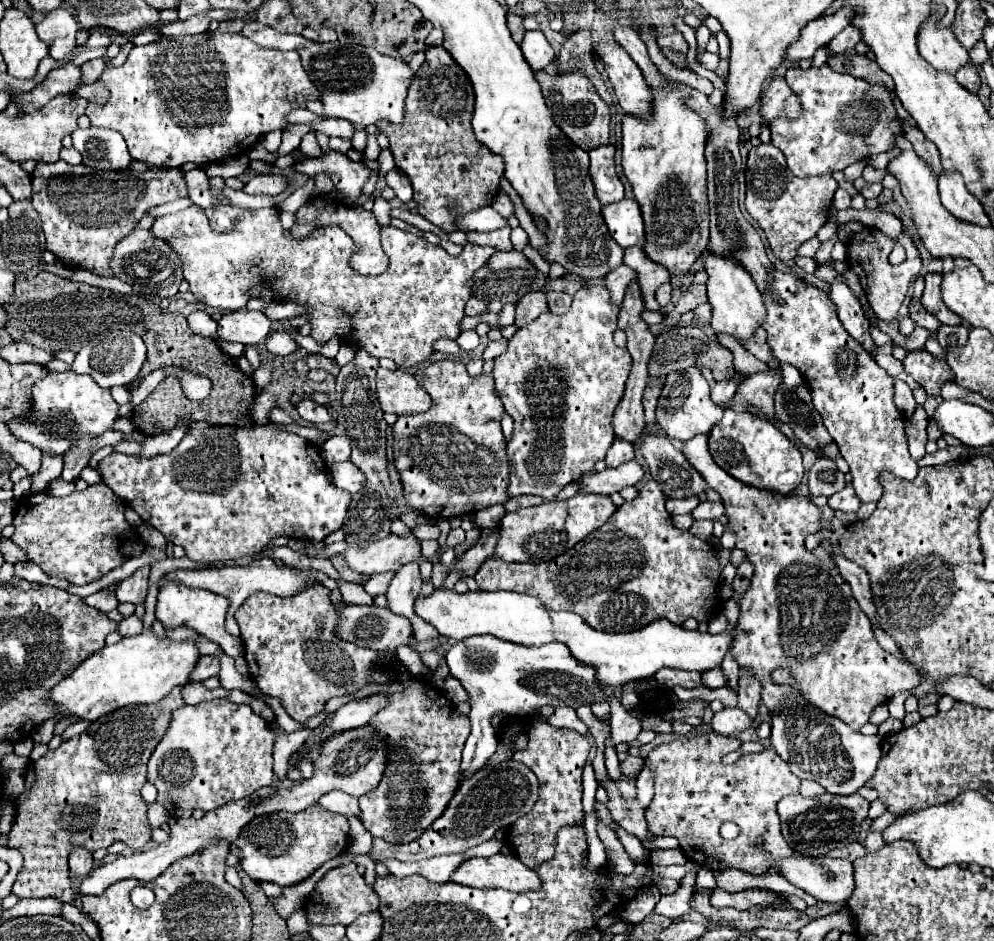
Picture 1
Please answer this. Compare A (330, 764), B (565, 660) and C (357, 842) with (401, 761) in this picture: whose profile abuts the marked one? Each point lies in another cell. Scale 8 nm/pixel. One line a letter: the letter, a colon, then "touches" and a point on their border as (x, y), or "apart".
A: touches (386, 758)
B: touches (463, 748)
C: touches (365, 827)

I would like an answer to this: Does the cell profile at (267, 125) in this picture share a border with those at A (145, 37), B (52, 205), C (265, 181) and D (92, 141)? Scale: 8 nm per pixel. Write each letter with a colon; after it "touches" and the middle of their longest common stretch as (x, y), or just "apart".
A: touches (146, 43)
B: touches (155, 166)
C: apart
D: touches (118, 134)

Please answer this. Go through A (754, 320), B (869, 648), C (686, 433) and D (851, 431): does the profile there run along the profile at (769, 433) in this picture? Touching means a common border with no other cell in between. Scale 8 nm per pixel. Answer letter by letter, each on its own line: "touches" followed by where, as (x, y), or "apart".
A: apart
B: touches (736, 477)
C: touches (717, 422)
D: apart

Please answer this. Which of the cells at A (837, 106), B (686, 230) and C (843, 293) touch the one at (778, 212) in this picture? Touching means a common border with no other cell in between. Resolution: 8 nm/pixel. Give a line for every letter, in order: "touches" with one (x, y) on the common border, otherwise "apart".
A: touches (790, 169)
B: apart
C: apart

